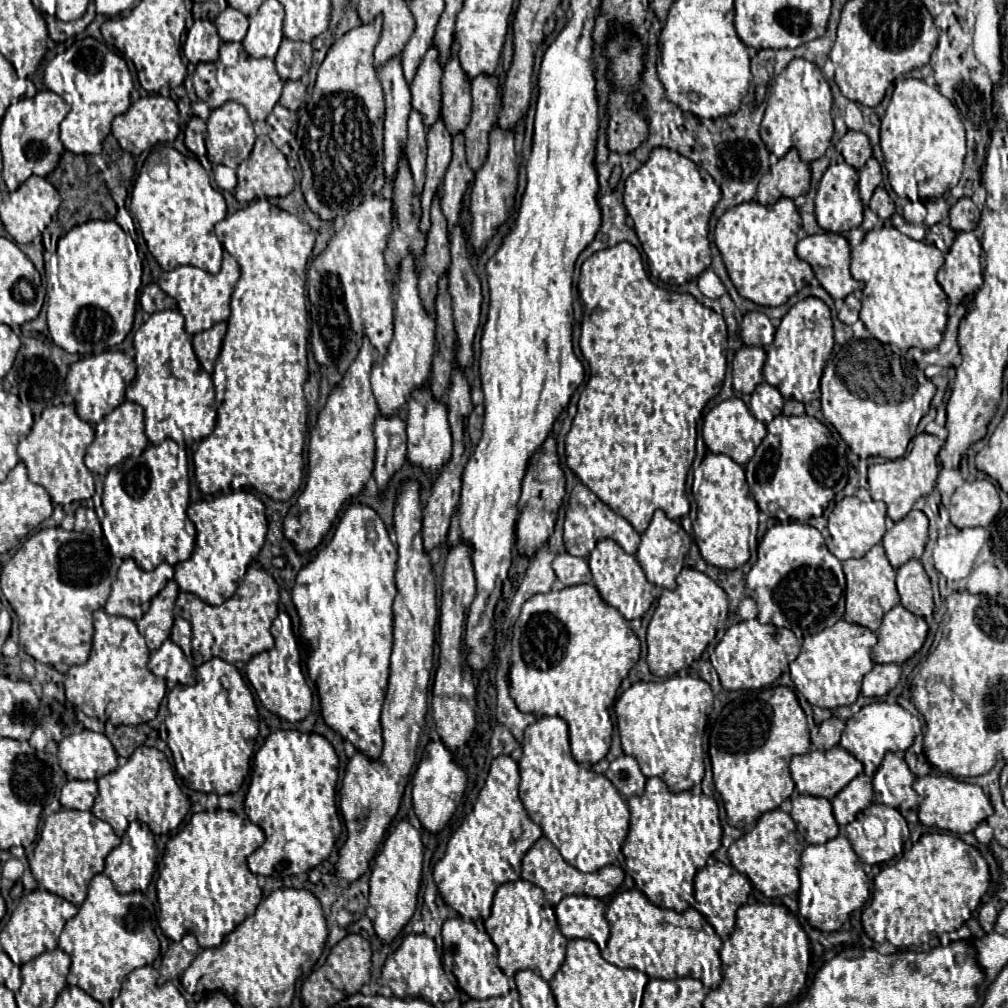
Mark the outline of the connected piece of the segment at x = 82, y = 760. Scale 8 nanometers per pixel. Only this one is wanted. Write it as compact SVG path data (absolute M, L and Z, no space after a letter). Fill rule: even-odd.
M88 729L66 737L58 747L58 759L68 779L80 781L96 781L118 767L116 749L106 735Z

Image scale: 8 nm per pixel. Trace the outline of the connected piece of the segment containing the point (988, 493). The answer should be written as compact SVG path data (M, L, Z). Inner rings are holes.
M988 479L966 481L950 497L950 521L958 527L988 527L1000 509L996 487Z

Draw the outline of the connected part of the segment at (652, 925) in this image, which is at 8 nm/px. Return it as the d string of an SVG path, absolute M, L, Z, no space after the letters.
M638 891L618 893L608 911L606 921L610 923L608 947L602 957L622 969L638 969L652 979L674 980L680 977L696 977L706 989L714 989L722 981L720 949L722 941L714 927L696 909L676 913L672 909L656 907L648 897Z

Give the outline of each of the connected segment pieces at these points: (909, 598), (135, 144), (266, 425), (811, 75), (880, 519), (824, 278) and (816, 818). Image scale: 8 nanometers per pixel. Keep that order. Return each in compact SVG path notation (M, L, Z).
M910 559L896 571L896 585L902 605L920 617L930 617L934 611L930 579L918 559Z
M150 95L132 103L124 115L118 115L112 121L112 135L124 151L128 151L132 157L138 157L142 151L152 149L158 143L172 143L180 131L178 119L178 107L170 97Z
M256 201L216 225L222 247L238 261L240 279L232 293L228 331L220 357L214 365L216 429L194 453L196 481L204 495L222 495L254 489L274 501L286 501L304 477L304 439L308 433L308 403L304 383L308 381L308 311L306 311L306 267L314 249L314 231L296 215L268 201Z
M794 59L774 79L768 93L768 105L760 129L760 137L766 149L776 157L784 157L794 147L798 149L804 163L812 163L826 153L832 133L832 93L828 81L824 79L820 67L816 67L814 63L806 59Z
M844 497L836 503L834 511L828 518L827 529L830 533L827 538L827 547L834 557L840 561L852 559L852 557L864 557L874 545L878 545L886 533L886 503L864 503L858 497Z
M838 233L808 235L808 237L804 237L804 239L798 241L796 255L812 267L816 279L820 281L820 285L826 289L826 293L832 299L844 299L850 293L856 293L856 291L860 291L864 287L862 281L856 281L850 275L850 245L848 245L848 241L846 241L844 235L838 235Z
M798 795L792 799L790 815L796 829L808 843L824 843L840 833L840 827L832 815L832 805L824 797Z

